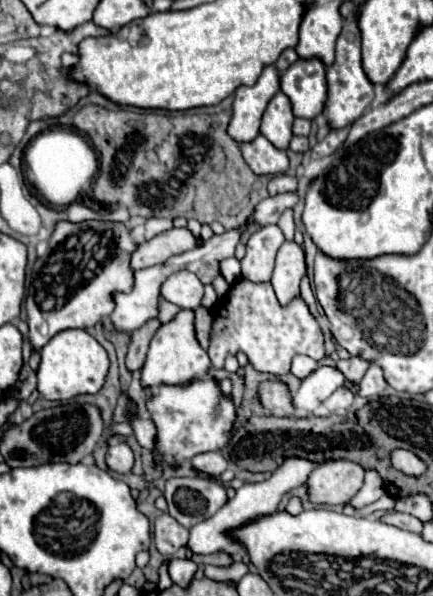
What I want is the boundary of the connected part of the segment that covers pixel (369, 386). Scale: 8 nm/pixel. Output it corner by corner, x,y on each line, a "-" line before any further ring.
375,362
369,366
369,370
365,372
365,376
359,382
359,394
361,396
375,396
381,394
387,388
385,382
385,374
381,370
381,366
377,366

